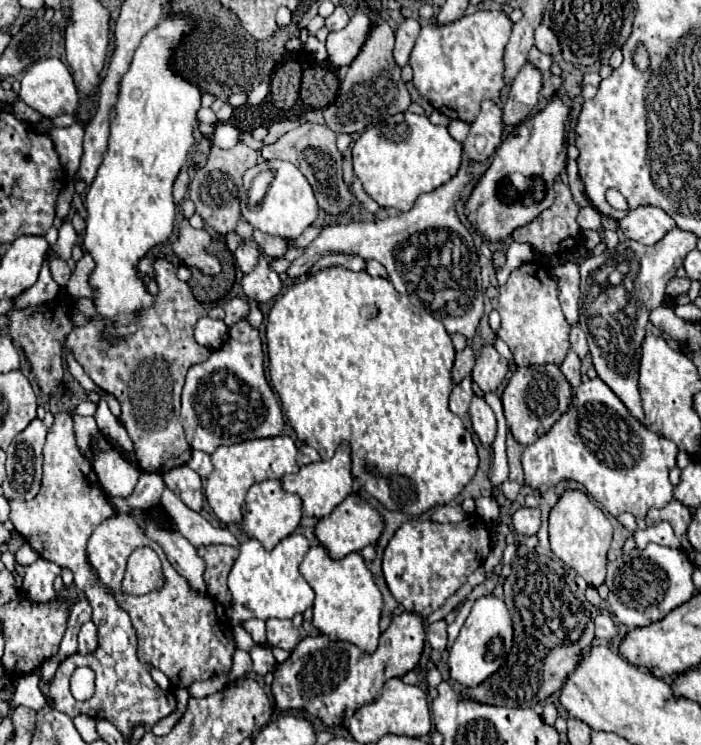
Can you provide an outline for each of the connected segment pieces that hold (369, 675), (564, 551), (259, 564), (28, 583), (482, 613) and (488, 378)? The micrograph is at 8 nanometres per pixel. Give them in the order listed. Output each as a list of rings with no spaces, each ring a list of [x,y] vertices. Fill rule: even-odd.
[[[402,613],[392,619],[390,627],[380,635],[378,649],[372,655],[362,653],[346,641],[330,641],[324,635],[304,637],[292,655],[274,669],[272,695],[278,711],[300,709],[322,719],[326,727],[342,725],[362,705],[374,703],[380,697],[384,683],[392,677],[404,677],[416,667],[424,649],[424,623],[416,613]]]
[[[566,489],[556,505],[550,511],[548,517],[548,531],[550,531],[550,549],[556,557],[564,561],[564,565],[572,567],[586,579],[588,585],[598,587],[604,583],[606,575],[606,553],[612,541],[612,523],[606,519],[606,515],[588,499],[586,493],[578,489]]]
[[[288,535],[284,537],[272,551],[266,551],[256,539],[248,539],[240,545],[240,555],[228,575],[228,587],[232,593],[230,605],[230,621],[238,625],[246,619],[292,619],[296,613],[304,613],[312,601],[314,591],[300,575],[298,567],[308,553],[310,543],[304,535]]]
[[[42,557],[26,567],[26,575],[22,579],[22,589],[36,603],[48,603],[52,599],[52,583],[60,575],[60,567]]]
[[[484,595],[476,599],[472,611],[448,655],[448,667],[452,679],[464,687],[476,687],[488,679],[506,659],[512,645],[512,619],[502,599]]]
[[[484,345],[472,369],[472,379],[484,393],[496,393],[504,383],[506,371],[508,361],[494,349],[494,345]]]

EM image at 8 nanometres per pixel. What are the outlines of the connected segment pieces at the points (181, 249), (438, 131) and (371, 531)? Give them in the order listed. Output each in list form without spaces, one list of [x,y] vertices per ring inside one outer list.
[[[188,219],[180,221],[178,239],[172,245],[174,253],[184,261],[184,265],[198,267],[208,275],[216,275],[220,273],[220,261],[218,257],[208,253],[208,245],[210,245],[210,235],[206,229],[190,227]]]
[[[406,111],[366,129],[352,145],[352,161],[354,173],[370,199],[380,207],[408,211],[422,193],[434,191],[456,175],[462,161],[462,145],[444,125],[432,125],[426,115]]]
[[[352,493],[340,505],[336,505],[336,511],[332,511],[332,515],[326,515],[316,523],[314,533],[320,545],[324,545],[324,549],[328,551],[328,555],[332,555],[332,559],[342,559],[348,553],[362,551],[366,545],[374,545],[382,529],[384,529],[384,521],[378,515],[378,511],[374,511],[368,501]]]

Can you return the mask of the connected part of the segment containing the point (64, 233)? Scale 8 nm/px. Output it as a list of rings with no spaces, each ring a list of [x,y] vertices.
[[[64,221],[60,227],[60,237],[58,237],[56,245],[52,247],[52,253],[58,255],[60,259],[70,259],[74,243],[76,243],[76,231],[70,221]]]

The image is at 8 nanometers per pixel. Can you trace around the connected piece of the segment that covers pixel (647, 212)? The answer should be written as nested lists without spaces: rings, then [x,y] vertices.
[[[652,205],[628,211],[628,215],[620,221],[622,233],[642,245],[658,243],[674,225],[676,223],[670,215]]]

